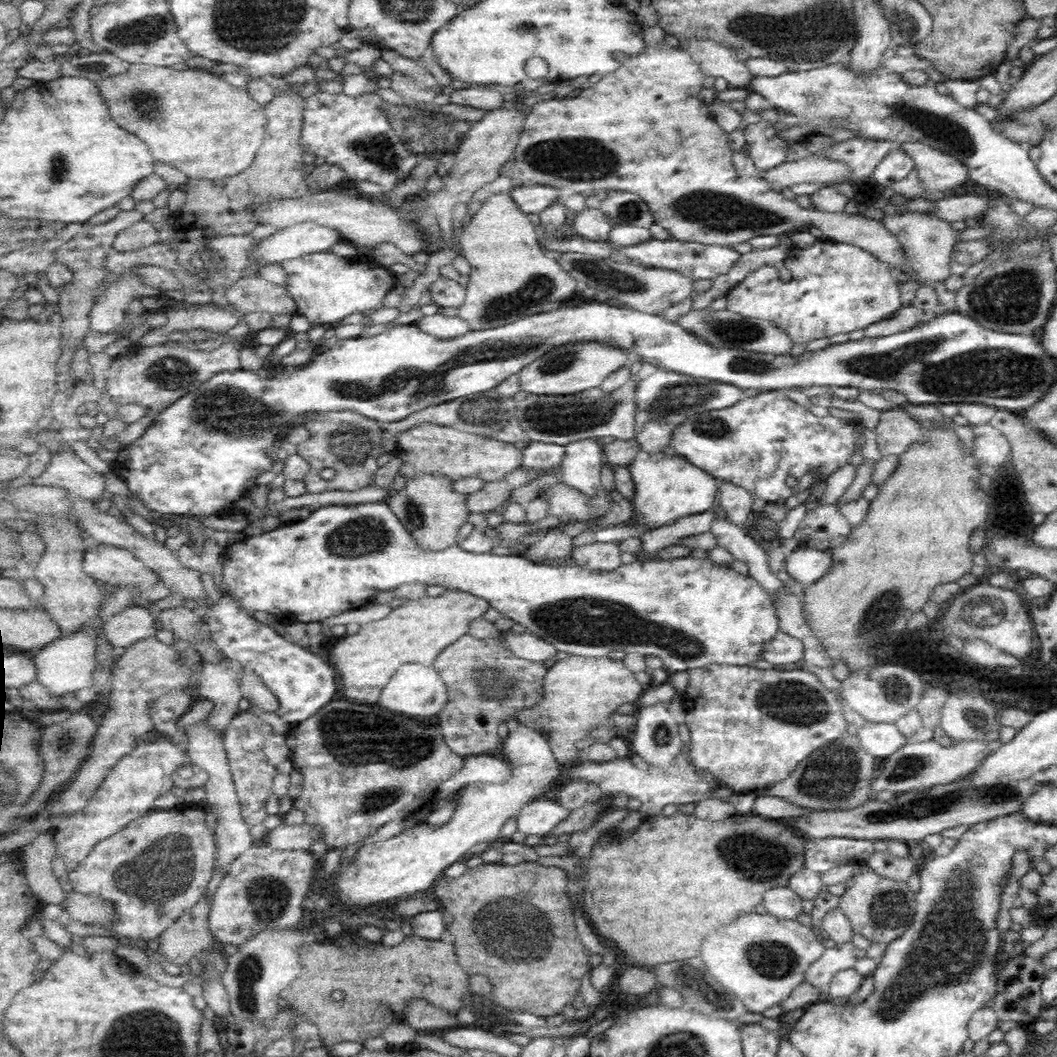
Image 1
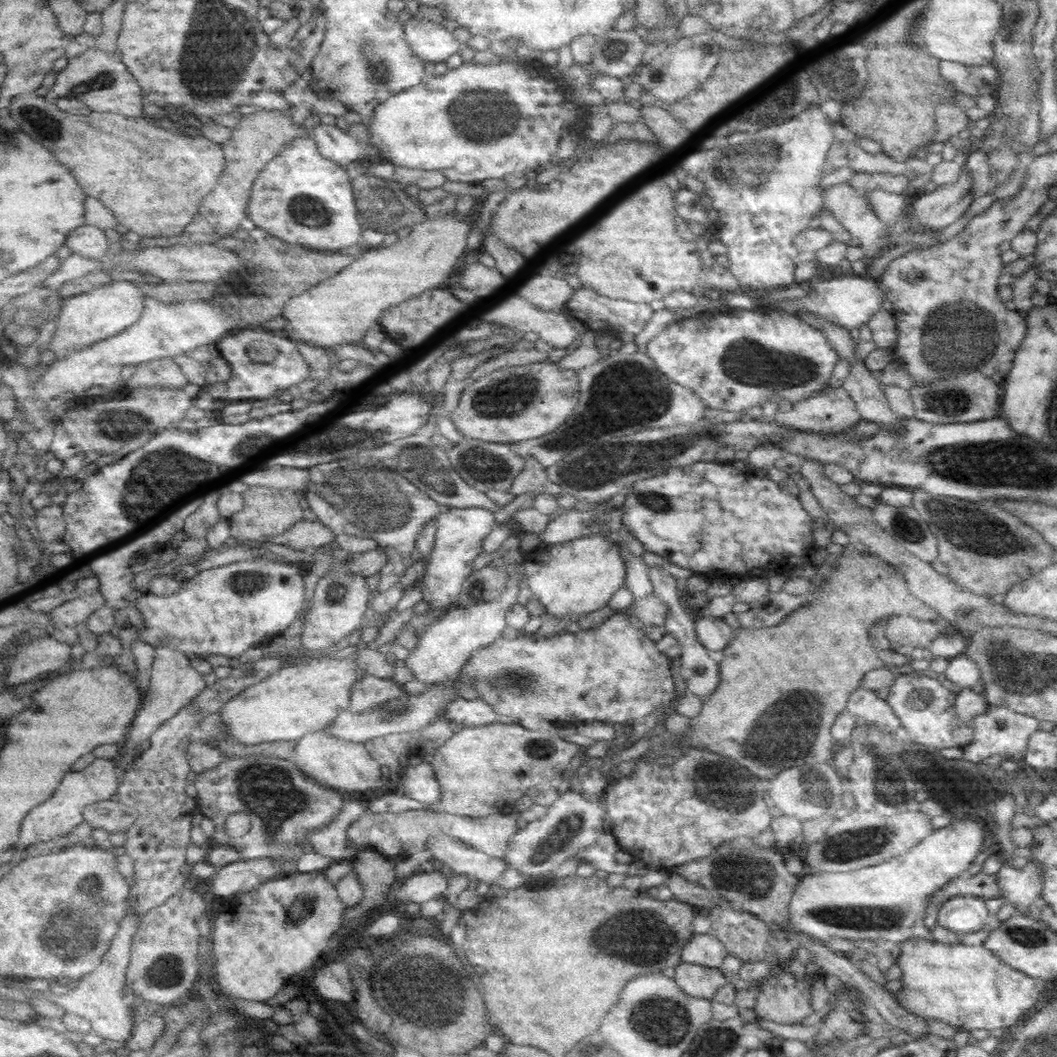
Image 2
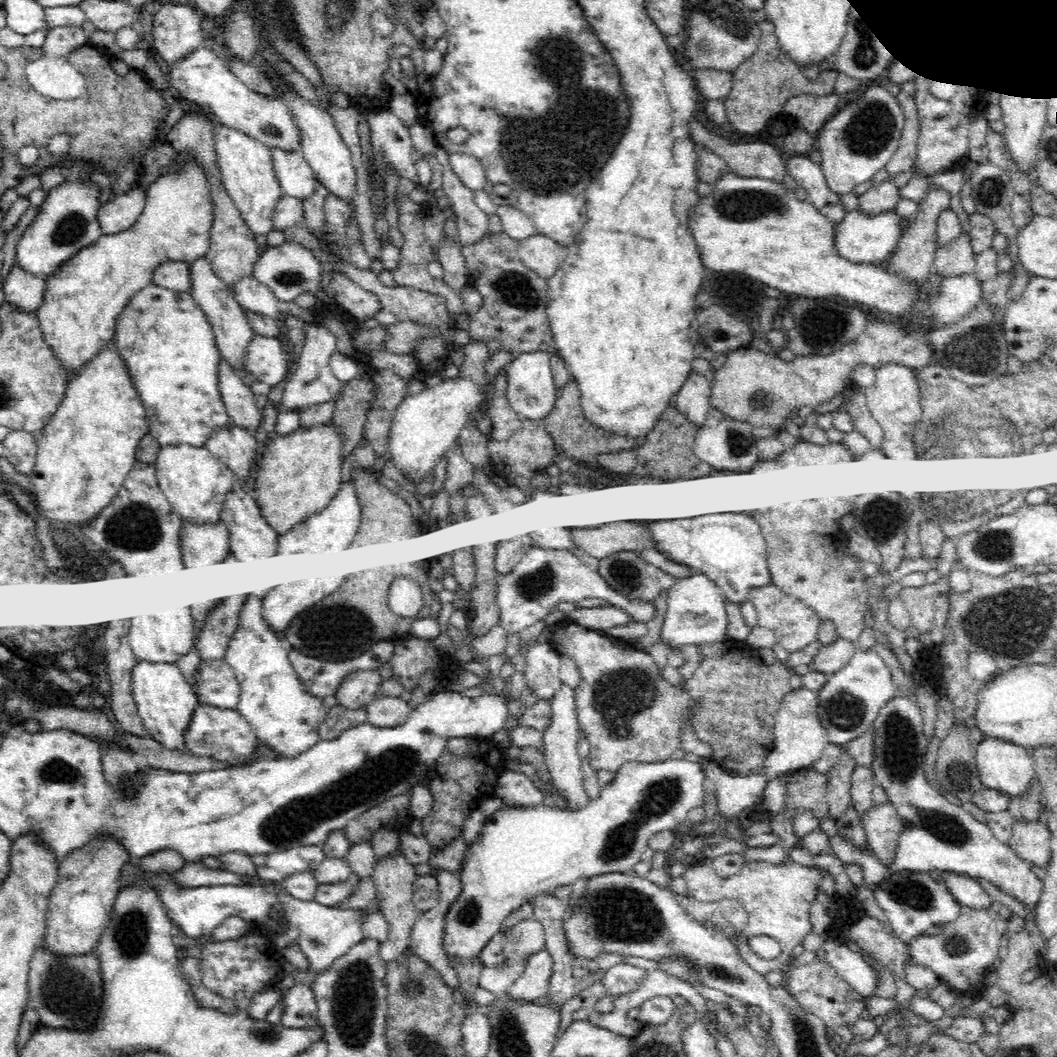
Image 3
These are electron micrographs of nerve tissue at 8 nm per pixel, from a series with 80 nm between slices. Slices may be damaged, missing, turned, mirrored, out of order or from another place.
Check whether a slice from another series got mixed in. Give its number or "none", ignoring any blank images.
3

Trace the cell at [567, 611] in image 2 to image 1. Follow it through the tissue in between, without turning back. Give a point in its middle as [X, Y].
[668, 488]

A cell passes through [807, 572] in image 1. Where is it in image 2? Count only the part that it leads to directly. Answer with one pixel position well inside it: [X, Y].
[715, 634]

